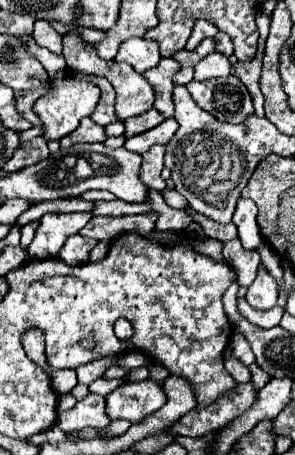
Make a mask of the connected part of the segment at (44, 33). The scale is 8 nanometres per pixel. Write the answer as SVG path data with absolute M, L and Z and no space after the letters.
M38 21L38 23L34 25L34 33L32 33L32 35L34 35L34 39L36 39L38 45L50 49L52 53L62 53L62 35L58 35L58 33L50 27L50 23Z

